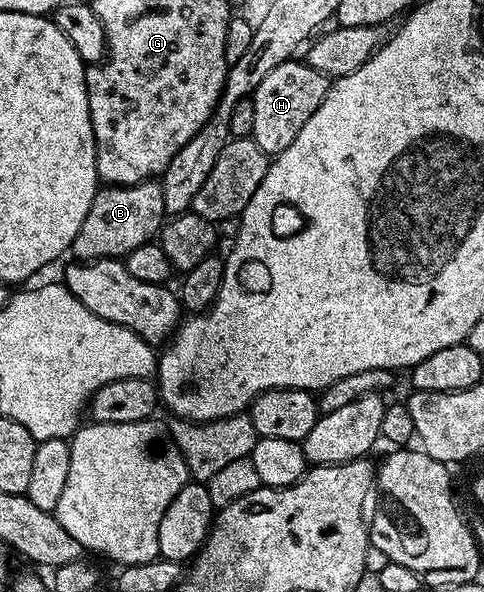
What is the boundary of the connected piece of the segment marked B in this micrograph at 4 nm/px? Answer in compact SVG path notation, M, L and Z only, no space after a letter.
M158 180L136 185L107 185L96 192L89 215L85 215L85 223L81 223L81 231L77 231L73 239L70 256L81 261L126 258L129 251L160 236L167 216L163 187Z

